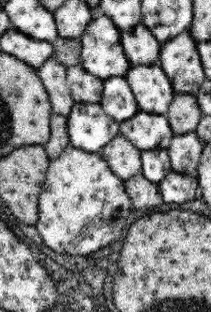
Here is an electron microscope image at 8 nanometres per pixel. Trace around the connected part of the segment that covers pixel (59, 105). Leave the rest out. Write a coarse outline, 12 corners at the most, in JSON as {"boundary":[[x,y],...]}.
{"boundary":[[53,55],[37,73],[51,111],[66,117],[75,103],[67,68]]}

